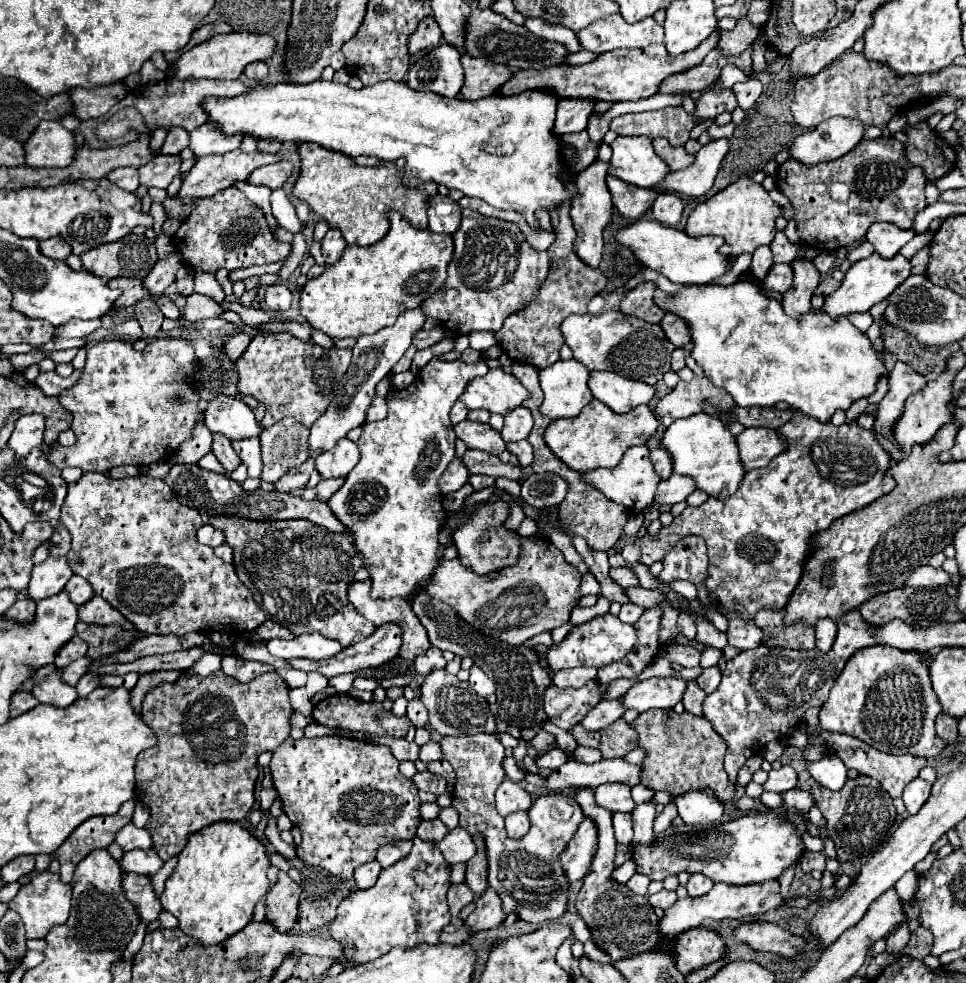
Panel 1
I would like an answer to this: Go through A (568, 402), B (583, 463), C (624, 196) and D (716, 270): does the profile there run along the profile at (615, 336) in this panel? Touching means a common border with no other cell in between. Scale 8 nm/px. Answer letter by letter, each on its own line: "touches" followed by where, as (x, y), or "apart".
A: touches (582, 363)
B: apart
C: apart
D: apart

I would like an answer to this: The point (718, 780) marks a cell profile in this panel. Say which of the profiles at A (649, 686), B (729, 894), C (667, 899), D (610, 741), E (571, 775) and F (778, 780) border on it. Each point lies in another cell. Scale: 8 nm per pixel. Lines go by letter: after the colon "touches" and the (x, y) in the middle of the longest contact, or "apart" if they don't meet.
A: touches (655, 708)
B: apart
C: apart
D: touches (637, 734)
E: touches (640, 773)
F: apart

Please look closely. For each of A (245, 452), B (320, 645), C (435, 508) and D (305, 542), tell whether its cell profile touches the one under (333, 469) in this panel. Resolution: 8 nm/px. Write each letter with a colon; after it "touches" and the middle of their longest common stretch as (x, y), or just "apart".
A: apart
B: apart
C: touches (358, 461)
D: apart

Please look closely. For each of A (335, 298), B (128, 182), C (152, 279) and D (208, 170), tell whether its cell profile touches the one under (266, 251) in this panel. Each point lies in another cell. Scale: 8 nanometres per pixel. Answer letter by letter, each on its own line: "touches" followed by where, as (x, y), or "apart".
A: apart
B: apart
C: touches (181, 255)
D: touches (214, 193)

